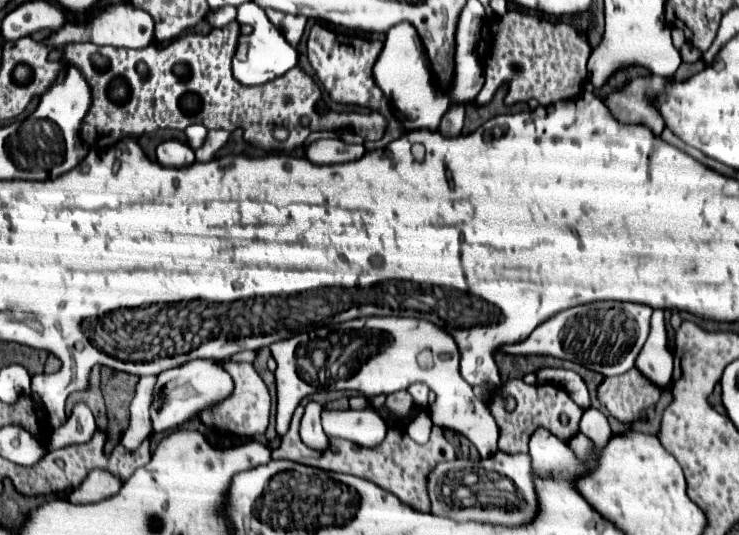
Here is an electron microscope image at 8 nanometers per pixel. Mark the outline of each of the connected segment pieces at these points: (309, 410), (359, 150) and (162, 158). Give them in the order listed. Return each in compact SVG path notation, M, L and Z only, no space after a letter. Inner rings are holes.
M310 401L306 405L306 413L300 425L300 437L312 449L324 449L324 445L328 445L328 437L320 425L320 413L322 413L322 405L316 401Z
M318 139L310 143L306 157L314 161L316 165L330 165L330 163L346 163L352 159L362 157L364 147L362 145L348 145L340 139Z
M176 139L160 143L156 149L156 157L158 157L158 163L170 165L170 167L184 167L194 163L194 151Z

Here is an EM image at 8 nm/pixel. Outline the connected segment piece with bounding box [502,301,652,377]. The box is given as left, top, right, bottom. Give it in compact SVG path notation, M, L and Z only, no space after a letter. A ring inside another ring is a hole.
M596 301L588 305L578 305L538 325L526 341L502 349L514 355L552 355L568 361L576 359L584 367L602 373L604 377L622 375L634 367L634 361L648 339L650 315L652 307L640 303Z

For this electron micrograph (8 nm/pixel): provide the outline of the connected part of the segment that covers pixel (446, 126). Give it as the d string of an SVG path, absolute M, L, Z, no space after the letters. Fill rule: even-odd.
M450 105L450 109L444 113L438 131L446 137L460 135L464 125L464 105Z

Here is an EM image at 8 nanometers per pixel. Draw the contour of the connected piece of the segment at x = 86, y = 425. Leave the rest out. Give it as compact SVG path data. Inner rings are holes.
M76 403L66 423L52 433L50 447L54 449L56 445L62 445L62 443L84 443L92 437L94 429L96 429L96 423L90 407L86 403Z

